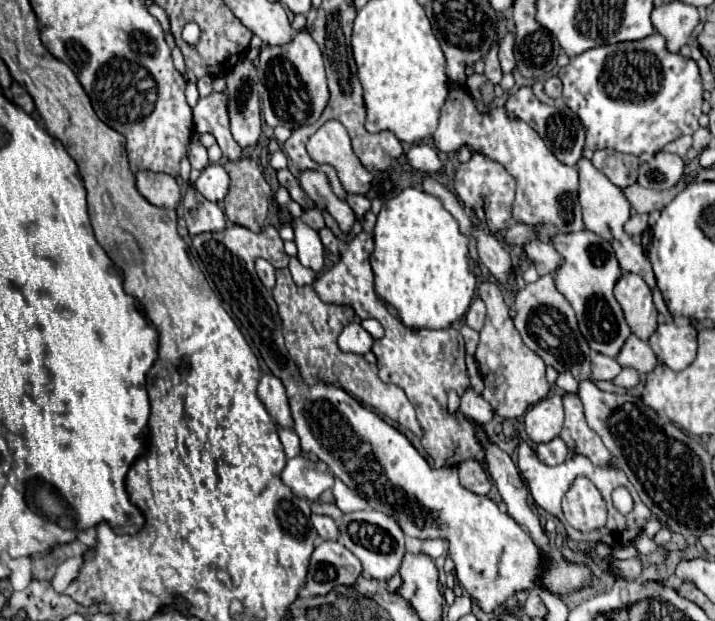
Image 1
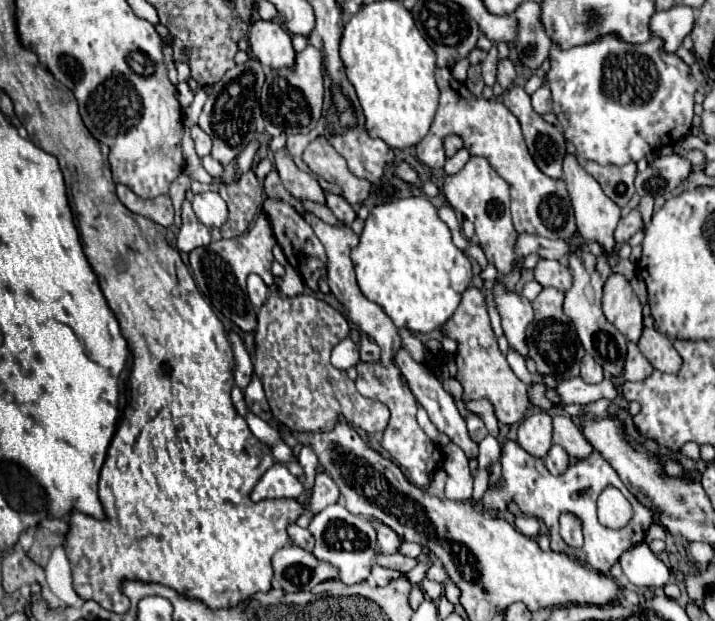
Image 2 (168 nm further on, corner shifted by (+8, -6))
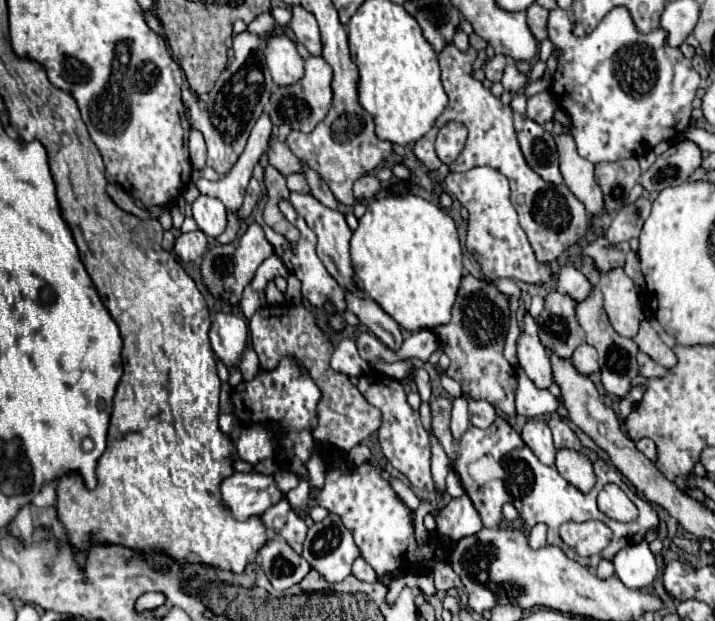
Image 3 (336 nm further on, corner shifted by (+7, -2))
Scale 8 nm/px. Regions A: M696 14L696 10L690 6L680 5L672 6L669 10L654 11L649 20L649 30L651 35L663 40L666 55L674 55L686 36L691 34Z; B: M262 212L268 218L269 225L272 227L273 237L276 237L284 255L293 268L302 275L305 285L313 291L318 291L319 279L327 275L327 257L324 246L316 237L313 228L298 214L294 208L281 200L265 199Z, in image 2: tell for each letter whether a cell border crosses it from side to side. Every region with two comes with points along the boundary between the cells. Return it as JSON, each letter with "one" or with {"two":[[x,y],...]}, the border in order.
{"A":"one","B":"one"}

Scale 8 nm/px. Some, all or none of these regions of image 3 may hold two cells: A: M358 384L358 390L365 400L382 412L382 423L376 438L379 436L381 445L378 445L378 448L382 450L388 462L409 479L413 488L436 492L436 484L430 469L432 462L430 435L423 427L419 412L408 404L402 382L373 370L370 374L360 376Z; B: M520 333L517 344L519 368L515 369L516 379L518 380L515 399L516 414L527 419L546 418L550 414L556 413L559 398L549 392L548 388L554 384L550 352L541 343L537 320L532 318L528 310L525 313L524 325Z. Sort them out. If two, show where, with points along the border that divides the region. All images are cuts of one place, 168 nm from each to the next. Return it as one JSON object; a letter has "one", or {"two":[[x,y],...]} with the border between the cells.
{"A":"one","B":{"two":[[519,368],[538,387],[547,389]]}}

